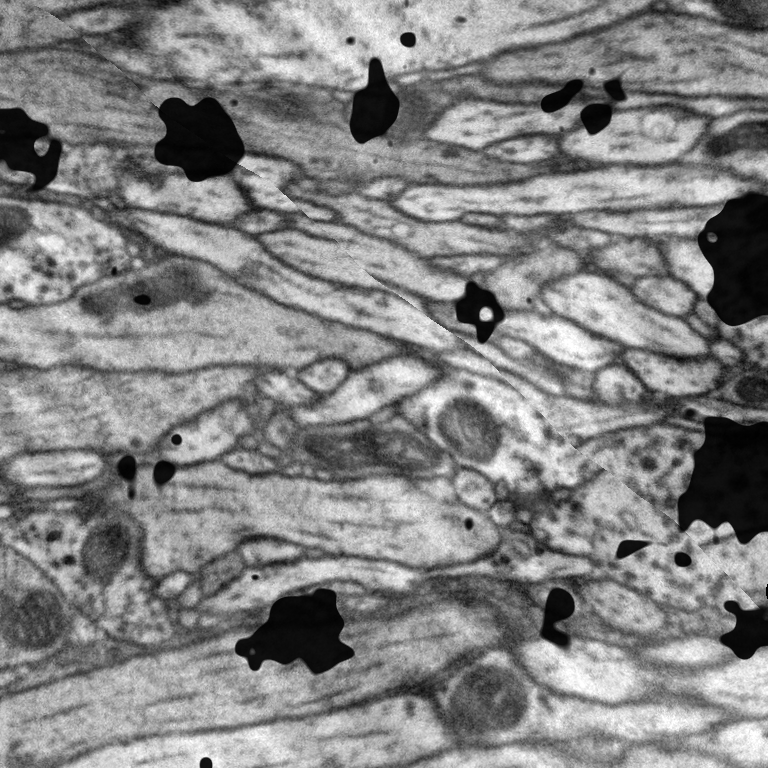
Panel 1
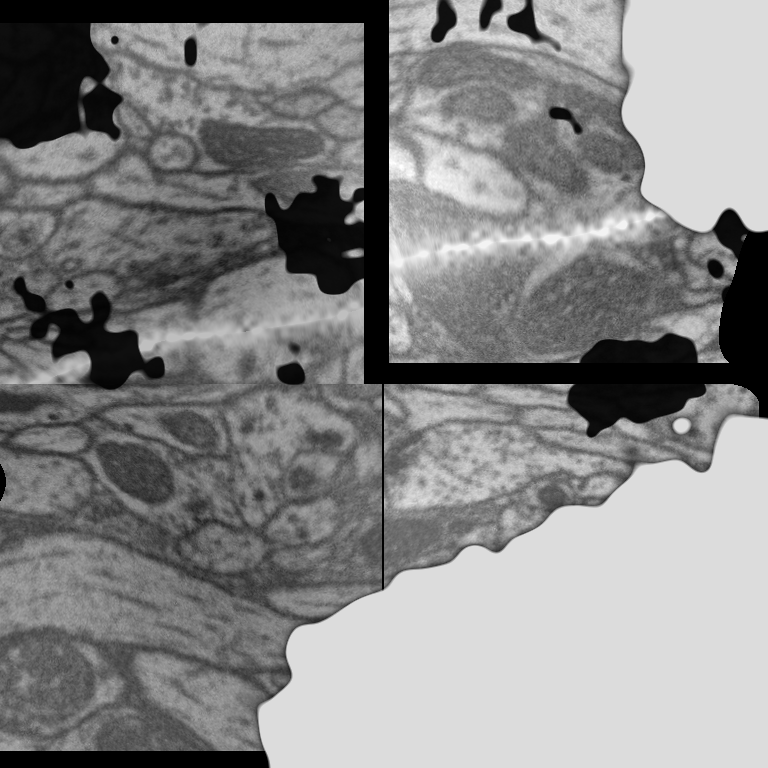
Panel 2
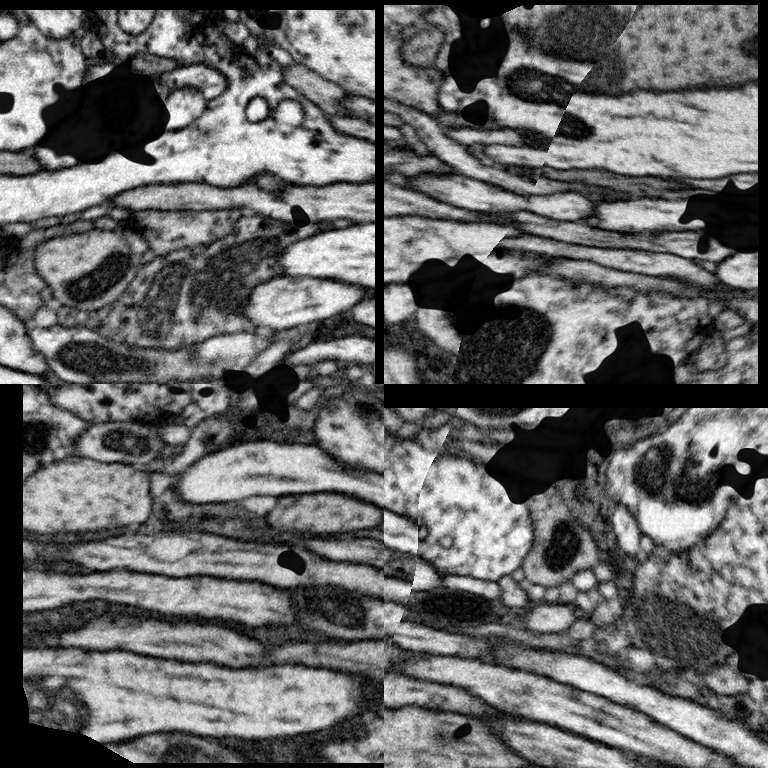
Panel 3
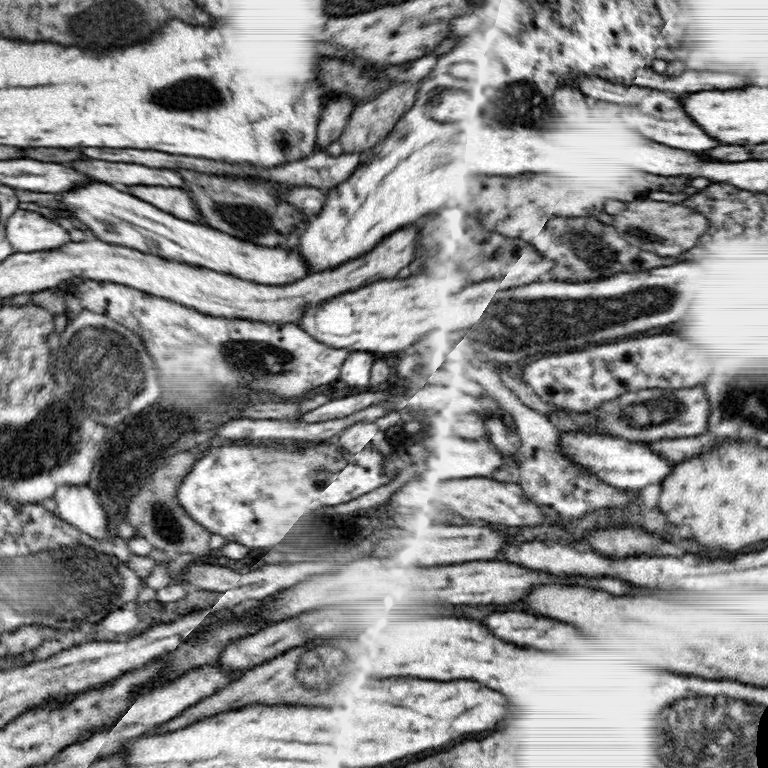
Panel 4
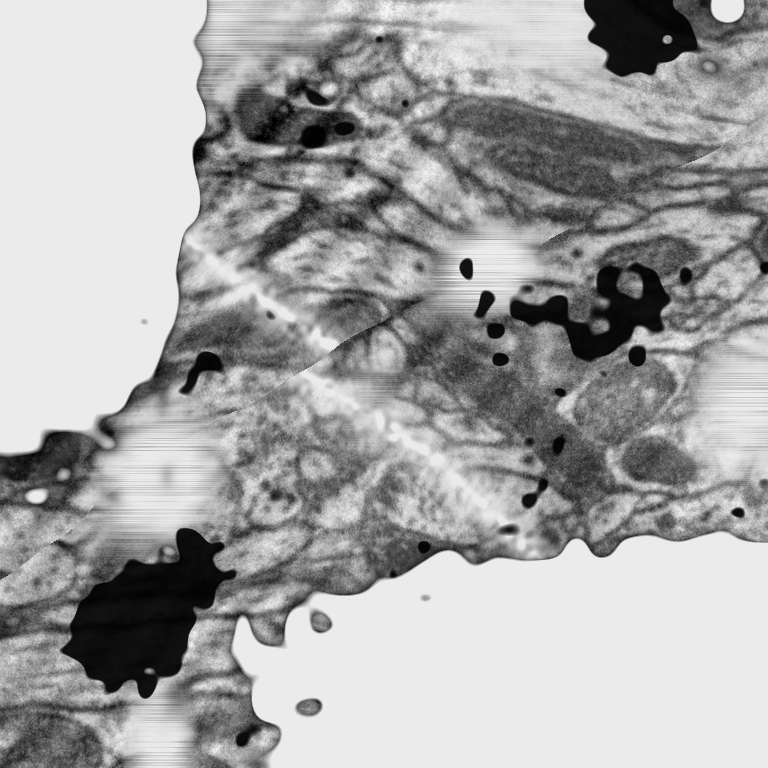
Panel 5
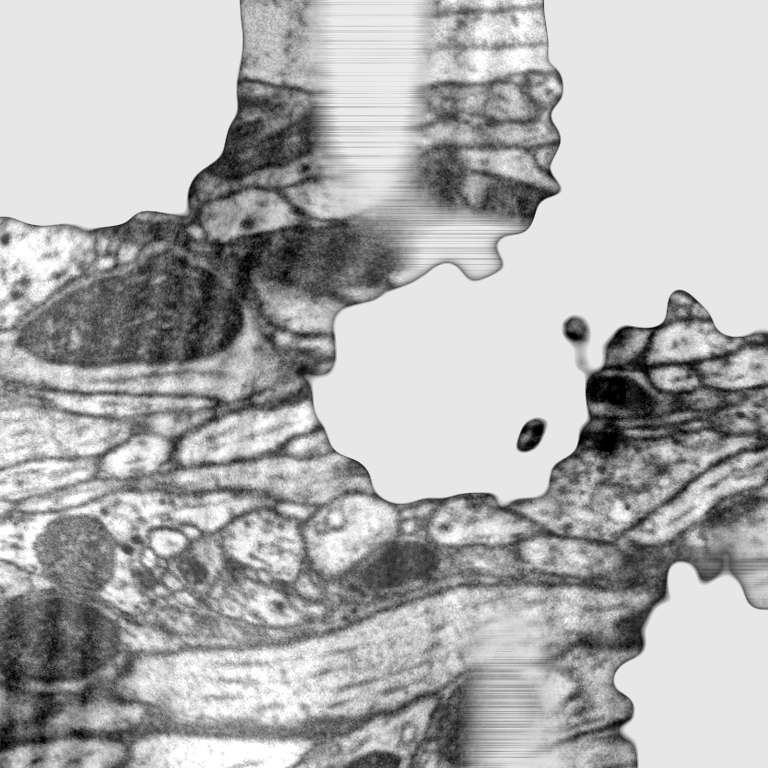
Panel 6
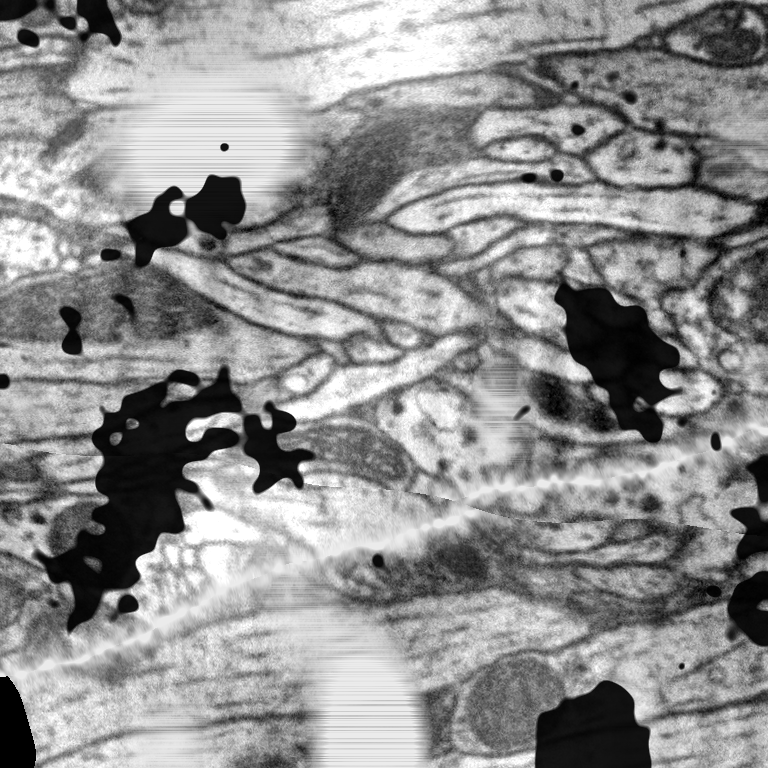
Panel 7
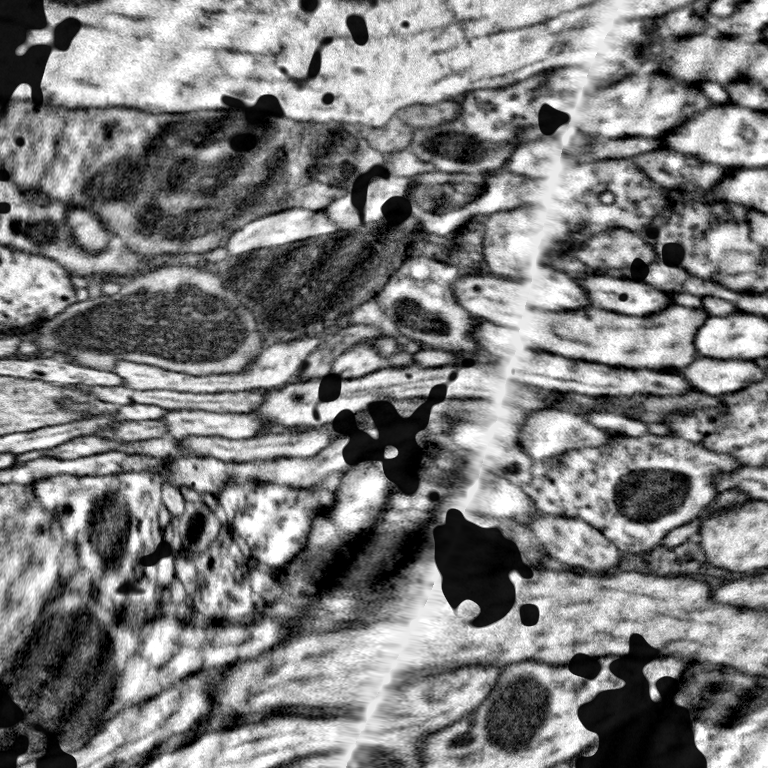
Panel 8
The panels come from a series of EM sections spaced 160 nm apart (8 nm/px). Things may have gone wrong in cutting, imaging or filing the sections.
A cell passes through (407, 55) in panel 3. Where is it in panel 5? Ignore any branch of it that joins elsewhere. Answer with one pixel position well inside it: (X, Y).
(378, 57)

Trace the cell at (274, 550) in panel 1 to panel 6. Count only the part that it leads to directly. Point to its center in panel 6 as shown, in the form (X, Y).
(165, 543)

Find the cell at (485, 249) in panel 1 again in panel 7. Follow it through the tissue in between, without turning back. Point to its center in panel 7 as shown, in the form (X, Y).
(376, 240)

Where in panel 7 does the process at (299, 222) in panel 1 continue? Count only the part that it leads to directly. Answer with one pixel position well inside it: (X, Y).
(320, 250)

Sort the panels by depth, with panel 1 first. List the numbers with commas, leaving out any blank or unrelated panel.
1, 7, 6, 8, 2, 5, 4, 3

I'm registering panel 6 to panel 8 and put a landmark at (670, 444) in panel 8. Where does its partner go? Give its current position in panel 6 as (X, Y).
(647, 440)

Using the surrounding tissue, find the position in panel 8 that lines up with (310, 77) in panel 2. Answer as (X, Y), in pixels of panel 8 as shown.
(408, 82)

